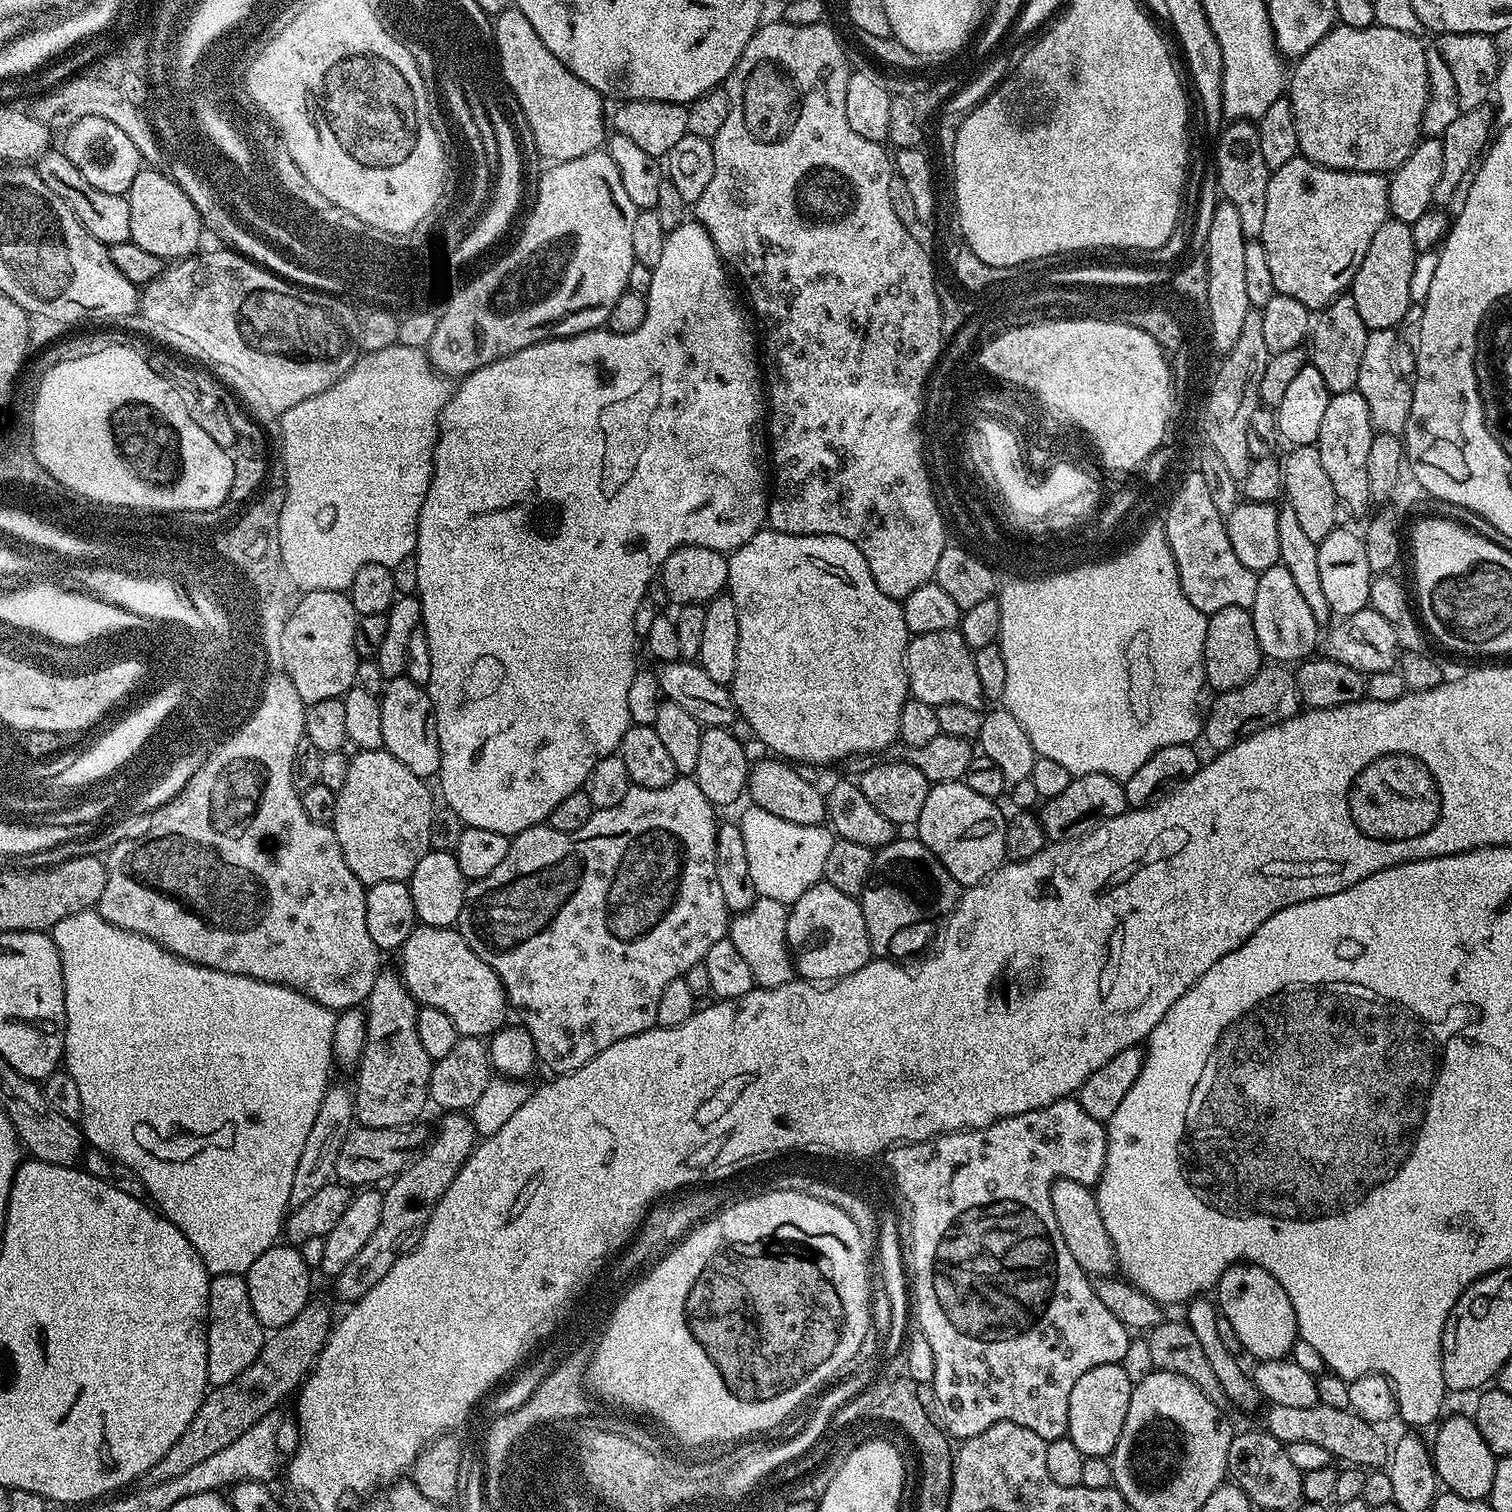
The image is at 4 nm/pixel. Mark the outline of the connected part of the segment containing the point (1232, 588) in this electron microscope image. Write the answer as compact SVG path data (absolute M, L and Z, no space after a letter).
M1192 470L1183 477L1181 490L1174 493L1173 500L1166 505L1166 512L1162 527L1178 566L1182 594L1190 598L1190 606L1198 606L1205 614L1230 606L1250 610L1258 589L1257 573L1238 562L1238 554L1234 554L1234 546L1230 546L1225 517L1218 514L1206 478L1202 478L1199 470Z

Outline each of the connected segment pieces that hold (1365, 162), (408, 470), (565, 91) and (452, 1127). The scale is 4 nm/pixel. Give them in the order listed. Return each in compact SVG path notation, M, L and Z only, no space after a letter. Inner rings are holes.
M1340 24L1333 26L1295 64L1296 69L1290 72L1286 98L1292 103L1299 155L1323 168L1343 172L1395 172L1422 136L1420 123L1428 101L1425 41L1419 35L1402 33L1401 30Z
M397 342L386 350L361 355L356 365L342 379L334 382L334 386L322 390L322 394L314 394L314 398L306 398L306 402L298 402L298 406L290 406L290 410L286 410L279 417L278 434L287 441L288 480L291 480L289 508L284 508L278 526L280 562L284 564L287 575L296 576L298 583L305 584L309 592L344 592L354 582L354 574L358 574L364 564L381 564L392 568L415 553L418 518L422 502L426 502L426 490L430 490L432 481L432 459L436 449L436 437L440 435L440 412L453 391L449 377L433 368L425 349L402 346Z
M515 6L502 10L494 17L494 29L499 75L516 95L537 150L552 162L582 158L582 154L597 151L606 140L605 97L546 50L522 10Z
M444 1112L441 1120L436 1124L436 1132L431 1133L430 1139L420 1149L416 1160L407 1165L399 1176L395 1177L383 1189L384 1201L382 1202L382 1219L378 1227L362 1251L354 1254L350 1266L334 1277L336 1296L340 1300L355 1302L360 1300L367 1292L374 1290L386 1274L390 1274L390 1266L398 1262L420 1241L428 1219L434 1214L436 1203L440 1196L446 1194L450 1182L458 1174L460 1167L468 1160L469 1154L478 1143L476 1128L472 1124L471 1115L462 1112Z

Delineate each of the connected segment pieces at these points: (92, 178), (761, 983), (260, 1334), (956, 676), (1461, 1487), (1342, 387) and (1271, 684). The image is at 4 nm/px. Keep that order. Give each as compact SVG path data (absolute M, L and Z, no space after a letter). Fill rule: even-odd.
M82 118L74 122L63 133L62 151L78 170L82 170L82 178L90 182L90 186L98 186L98 190L106 190L106 194L125 195L134 182L134 178L142 170L142 161L134 142L114 126L114 122L106 122L106 118Z
M757 896L750 910L735 913L728 925L727 939L734 942L742 959L750 966L752 983L757 988L786 986L794 979L794 957L788 947L788 908L774 898Z
M242 1275L212 1276L208 1284L207 1378L211 1387L220 1387L242 1374L261 1352L265 1329L250 1306L248 1281Z
M956 628L934 630L934 634L913 635L904 652L909 693L915 699L933 706L957 704L963 708L983 709L986 699L978 680L973 651Z
M1445 1415L1435 1429L1436 1441L1431 1441L1432 1464L1439 1483L1447 1491L1471 1500L1488 1500L1494 1486L1497 1456L1486 1446L1486 1438L1478 1430L1475 1419L1468 1416ZM1440 1428L1440 1429L1439 1429Z
M1351 294L1335 296L1325 308L1319 309L1317 318L1310 328L1310 362L1322 374L1329 393L1351 392L1357 387L1359 366L1365 353L1370 329L1358 315L1358 306L1354 306Z
M1276 662L1261 667L1260 673L1250 682L1232 688L1229 692L1221 692L1215 698L1217 700L1213 702L1212 709L1209 712L1207 709L1202 720L1202 740L1212 750L1233 748L1237 742L1258 730L1286 722L1302 708L1295 675Z

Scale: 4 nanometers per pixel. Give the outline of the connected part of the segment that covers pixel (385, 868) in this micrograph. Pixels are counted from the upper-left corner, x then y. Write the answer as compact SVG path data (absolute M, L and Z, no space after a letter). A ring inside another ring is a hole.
M381 749L360 750L350 759L346 782L342 790L336 793L338 807L334 810L334 822L330 827L338 838L338 846L342 846L346 866L354 870L364 885L411 880L414 866L418 866L418 862L422 862L422 858L433 847L432 792L424 784L427 783L421 777L410 774L410 770L406 770L398 758Z

